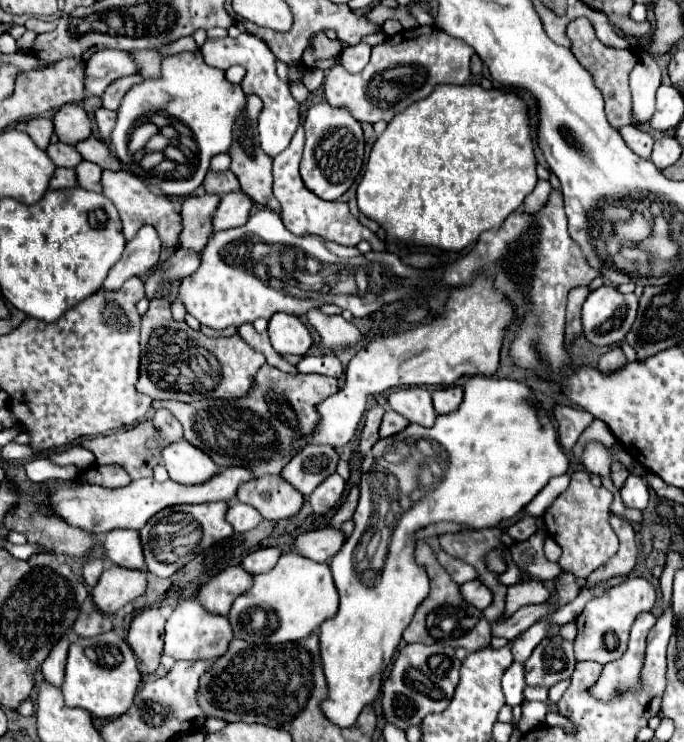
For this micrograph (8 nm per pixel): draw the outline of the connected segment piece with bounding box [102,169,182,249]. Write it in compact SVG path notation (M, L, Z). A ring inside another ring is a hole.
M120 169L120 171L102 171L102 195L106 195L118 209L120 219L122 219L122 227L124 227L124 237L126 241L130 241L130 237L134 237L138 233L138 229L146 223L154 225L156 231L160 233L162 245L174 249L176 247L176 239L180 233L180 215L174 209L174 203L164 197L164 195L154 195L136 175Z

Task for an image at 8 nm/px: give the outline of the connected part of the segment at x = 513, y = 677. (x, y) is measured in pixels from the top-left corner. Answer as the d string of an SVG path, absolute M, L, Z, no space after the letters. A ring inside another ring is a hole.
M512 663L510 669L504 673L502 677L502 691L506 697L506 705L516 707L524 701L524 691L526 683L524 683L524 665L522 663Z

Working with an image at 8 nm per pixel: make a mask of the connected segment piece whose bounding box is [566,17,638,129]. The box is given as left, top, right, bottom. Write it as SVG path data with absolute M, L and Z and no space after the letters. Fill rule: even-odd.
M574 19L566 27L566 35L570 41L570 51L576 55L576 59L592 73L598 89L604 95L606 101L606 117L612 127L622 127L622 125L634 125L632 119L632 95L628 89L628 73L638 61L638 55L632 49L612 49L606 47L594 33L594 27L588 19Z

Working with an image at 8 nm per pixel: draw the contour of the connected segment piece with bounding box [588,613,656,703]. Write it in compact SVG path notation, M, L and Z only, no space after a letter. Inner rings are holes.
M652 613L638 615L630 631L628 651L620 659L606 663L598 681L588 689L588 693L594 699L608 703L618 693L642 689L640 673L642 673L644 655L646 655L646 637L648 637L648 631L654 627L654 623L656 623L656 617Z

